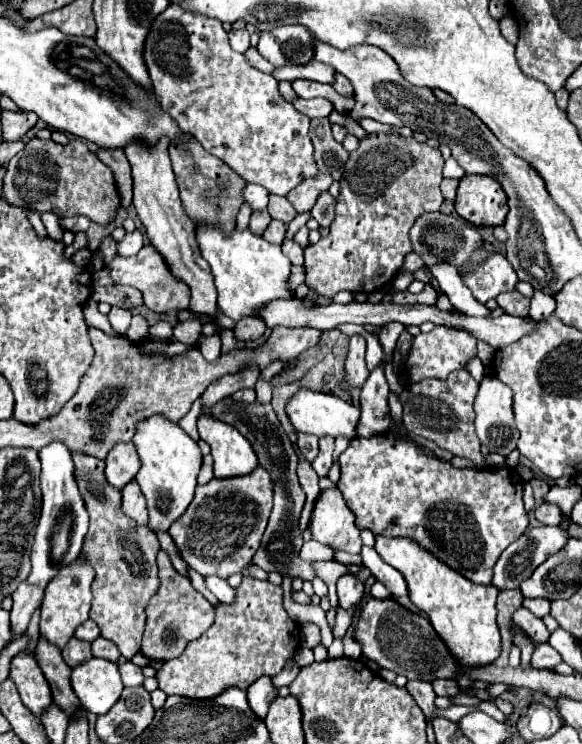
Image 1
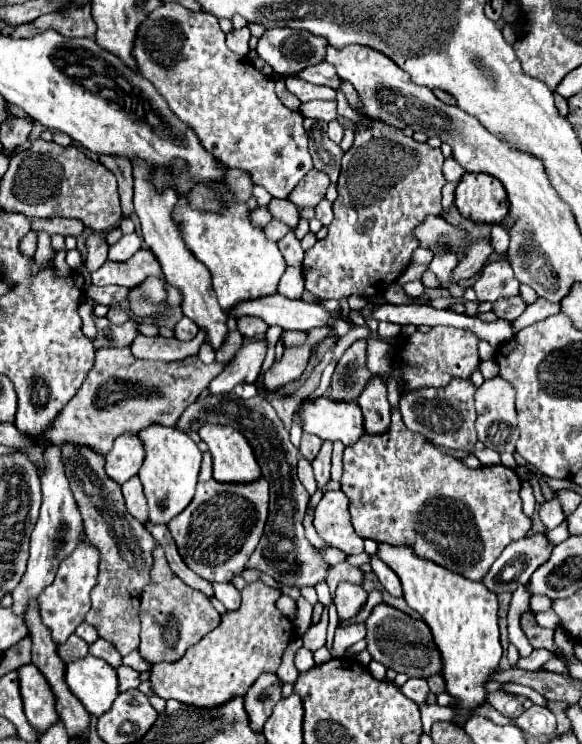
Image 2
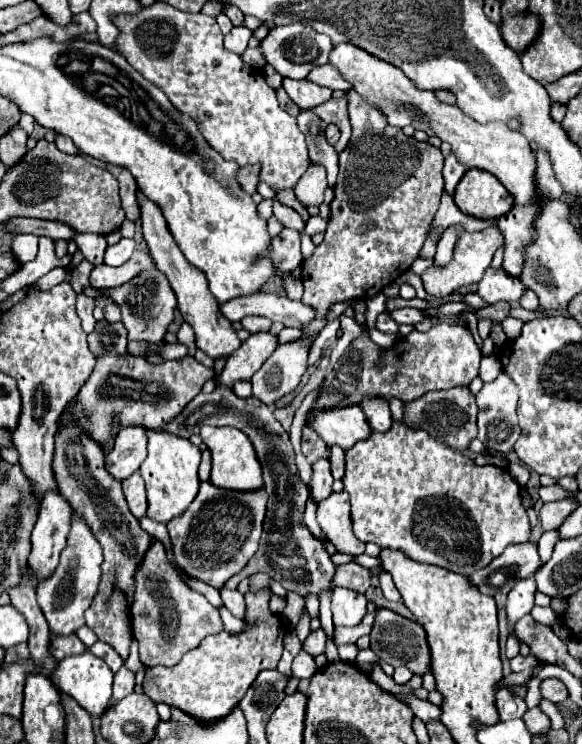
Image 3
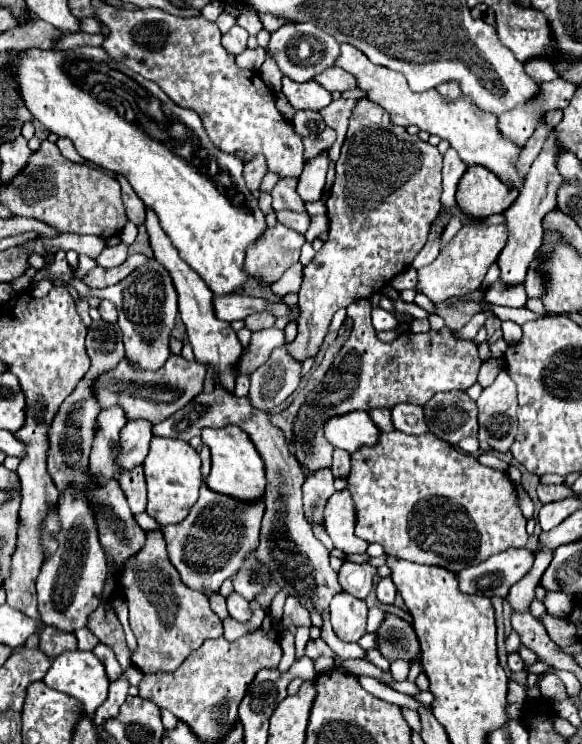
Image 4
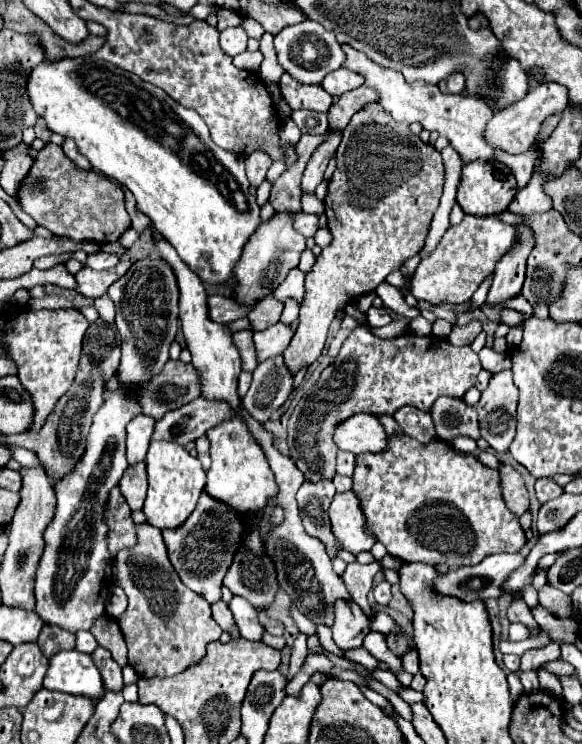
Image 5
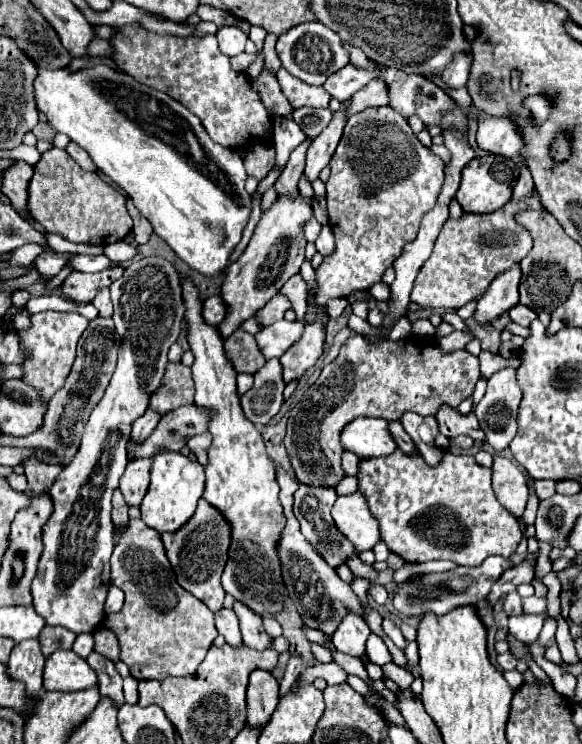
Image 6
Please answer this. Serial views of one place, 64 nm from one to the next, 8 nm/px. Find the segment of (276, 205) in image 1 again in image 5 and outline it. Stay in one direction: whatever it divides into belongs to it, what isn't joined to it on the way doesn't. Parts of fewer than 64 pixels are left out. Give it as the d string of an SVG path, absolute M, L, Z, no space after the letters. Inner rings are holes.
M300 212L300 214L294 216L294 224L296 224L300 234L304 234L306 238L314 238L314 234L318 230L318 216L316 214Z

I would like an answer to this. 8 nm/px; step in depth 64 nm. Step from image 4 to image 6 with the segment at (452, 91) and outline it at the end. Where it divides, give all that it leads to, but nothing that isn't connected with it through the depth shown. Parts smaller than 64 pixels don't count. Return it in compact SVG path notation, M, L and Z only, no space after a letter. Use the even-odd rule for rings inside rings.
M458 52L452 60L452 64L444 70L444 82L450 86L450 88L462 88L466 86L466 80L468 80L468 72L470 72L470 62L472 62L472 56L470 54L464 54L464 52Z

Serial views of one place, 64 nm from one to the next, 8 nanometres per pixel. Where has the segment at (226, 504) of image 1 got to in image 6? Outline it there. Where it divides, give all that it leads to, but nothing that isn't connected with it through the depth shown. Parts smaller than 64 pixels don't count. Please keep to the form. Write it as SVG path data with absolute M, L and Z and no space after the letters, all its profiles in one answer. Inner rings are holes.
M200 500L194 516L180 530L162 534L162 542L166 548L166 556L174 568L176 582L192 596L202 600L212 612L218 612L224 602L224 588L220 584L220 576L228 558L228 522L206 500Z

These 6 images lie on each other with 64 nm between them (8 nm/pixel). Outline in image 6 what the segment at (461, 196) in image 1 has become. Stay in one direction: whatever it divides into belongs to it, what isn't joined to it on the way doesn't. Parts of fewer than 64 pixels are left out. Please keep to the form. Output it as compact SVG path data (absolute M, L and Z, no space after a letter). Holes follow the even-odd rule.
M478 156L470 164L466 164L462 172L462 182L456 192L456 200L466 212L486 214L502 208L510 196L512 196L512 184L516 184L520 172L514 164L514 160L502 158L502 156Z

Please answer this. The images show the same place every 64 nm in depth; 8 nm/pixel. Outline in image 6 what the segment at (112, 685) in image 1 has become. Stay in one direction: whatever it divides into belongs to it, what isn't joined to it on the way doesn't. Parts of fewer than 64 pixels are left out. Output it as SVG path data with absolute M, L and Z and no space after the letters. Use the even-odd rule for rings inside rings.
M56 650L46 658L44 664L44 688L46 690L58 690L58 692L76 692L82 688L90 688L96 684L96 672L88 666L84 658L78 658L72 650Z

